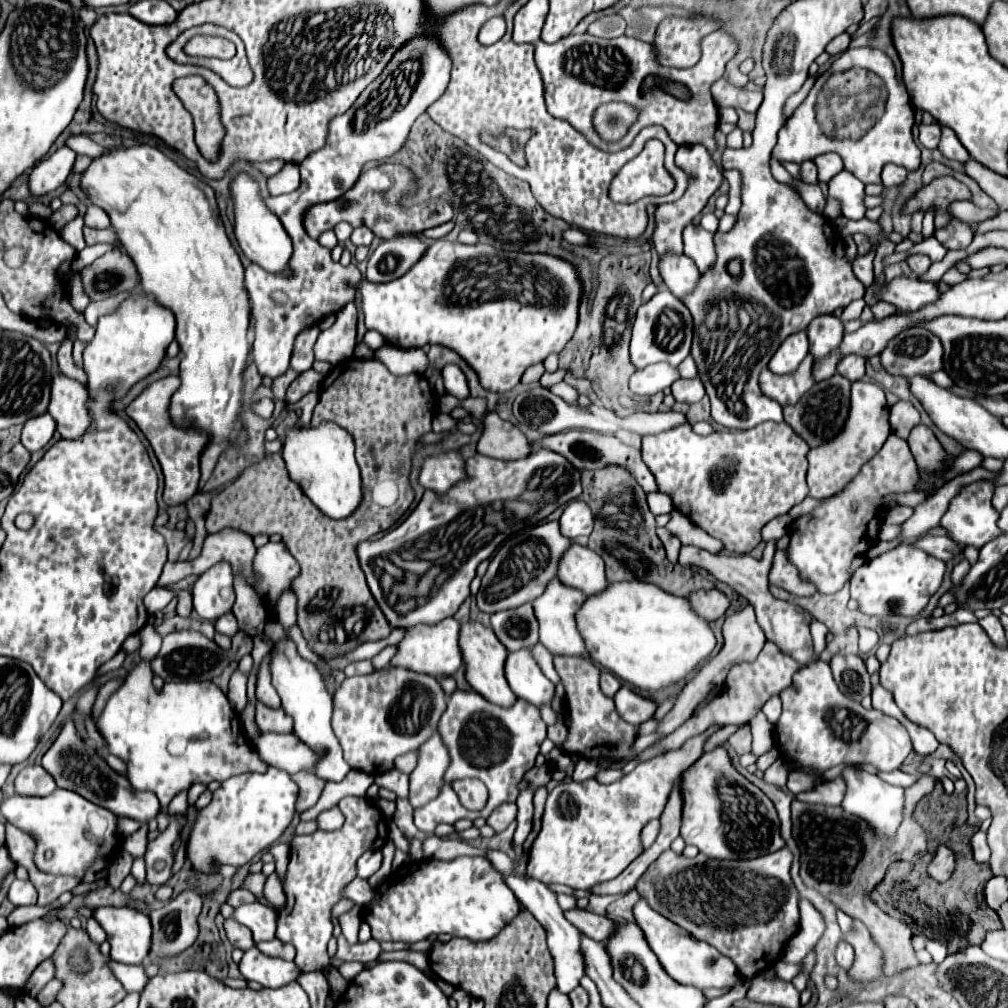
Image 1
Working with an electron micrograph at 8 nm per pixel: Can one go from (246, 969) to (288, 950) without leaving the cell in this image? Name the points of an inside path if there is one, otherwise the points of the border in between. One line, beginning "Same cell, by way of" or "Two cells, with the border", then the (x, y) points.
Two cells, with the border (256, 946), (263, 954), (267, 954), (267, 956), (272, 956), (273, 958), (282, 958), (286, 961), (294, 961)

